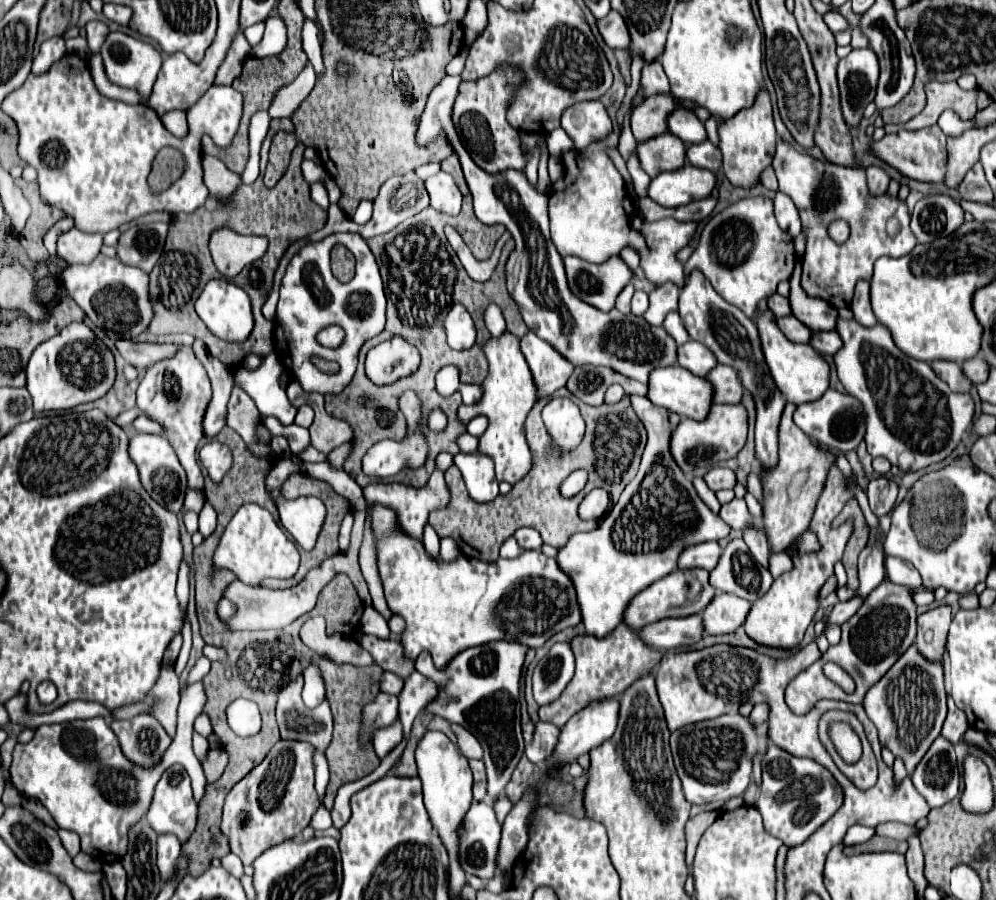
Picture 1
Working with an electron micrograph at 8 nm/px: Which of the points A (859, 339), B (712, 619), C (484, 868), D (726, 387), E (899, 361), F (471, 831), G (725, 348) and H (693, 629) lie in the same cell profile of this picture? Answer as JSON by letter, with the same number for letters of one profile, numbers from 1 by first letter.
{"A":1,"B":2,"C":3,"D":4,"E":1,"F":3,"G":5,"H":6}

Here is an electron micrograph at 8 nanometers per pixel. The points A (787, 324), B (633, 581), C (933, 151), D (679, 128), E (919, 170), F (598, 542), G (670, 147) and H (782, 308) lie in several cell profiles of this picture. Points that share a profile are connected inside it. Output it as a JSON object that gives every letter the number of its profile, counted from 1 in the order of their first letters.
{"A":1,"B":2,"C":3,"D":4,"E":3,"F":2,"G":5,"H":6}

